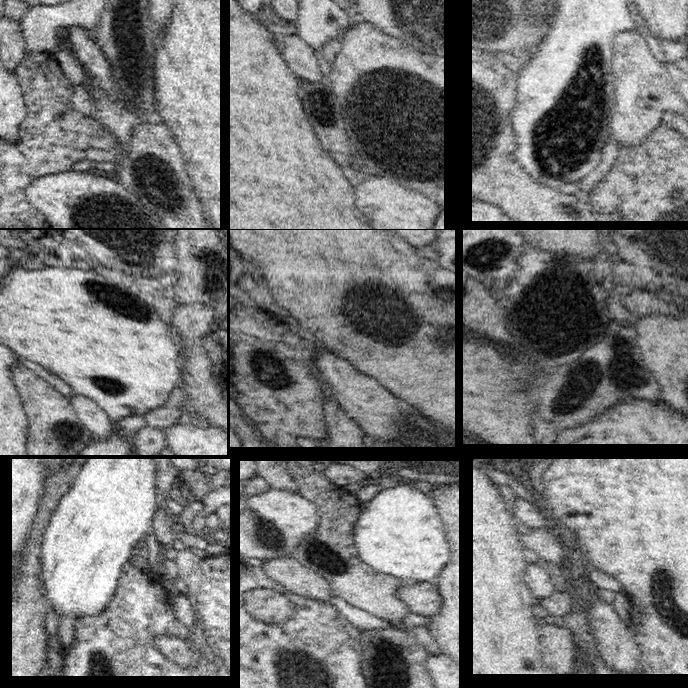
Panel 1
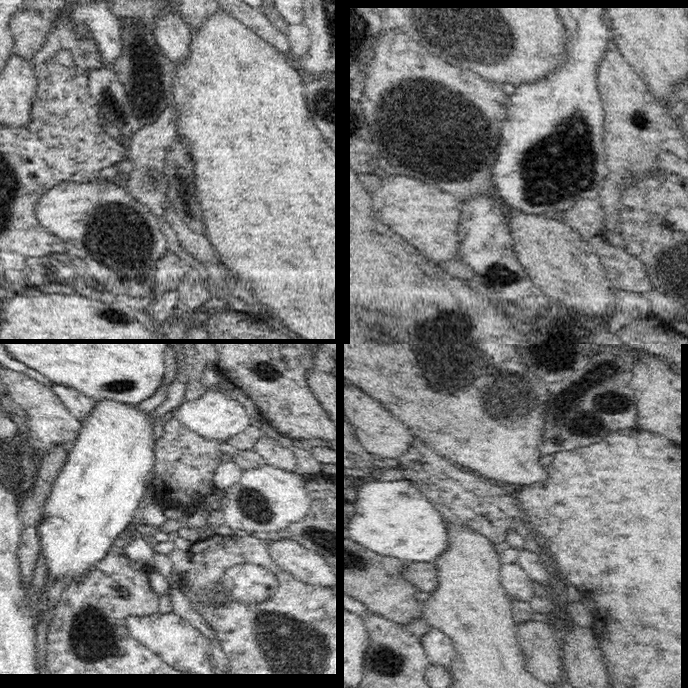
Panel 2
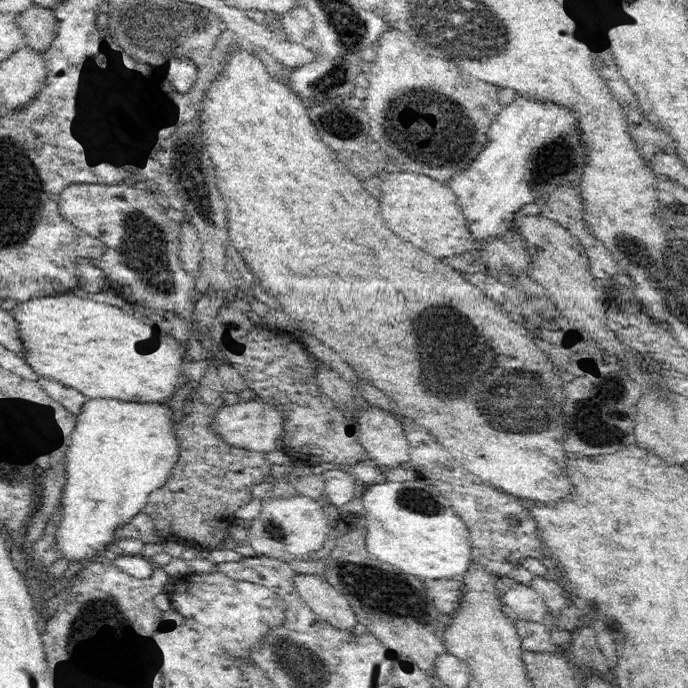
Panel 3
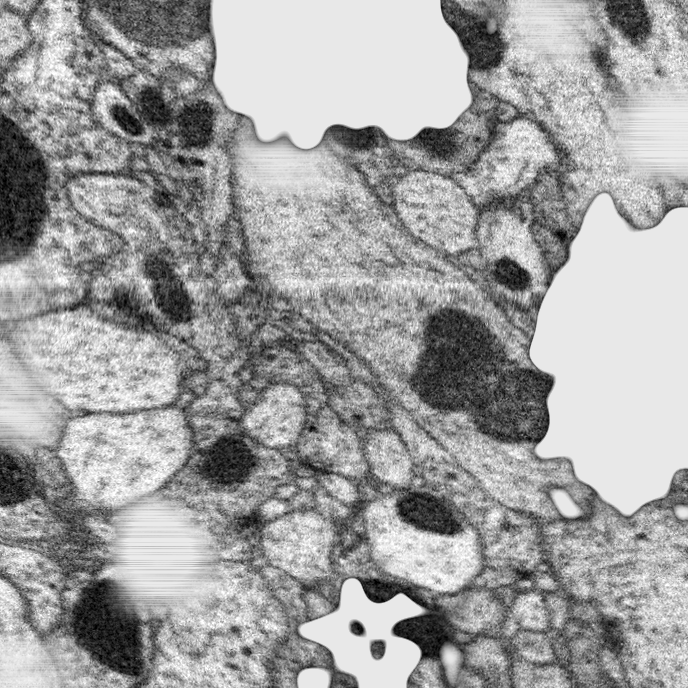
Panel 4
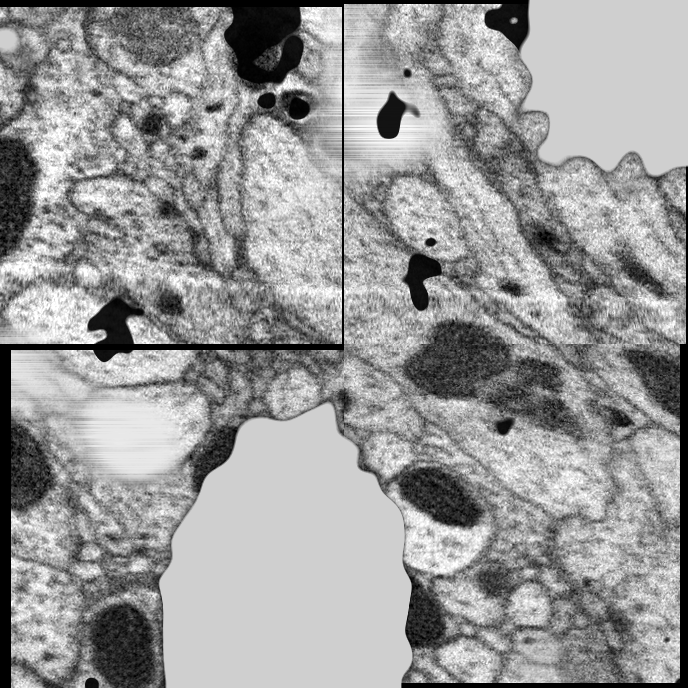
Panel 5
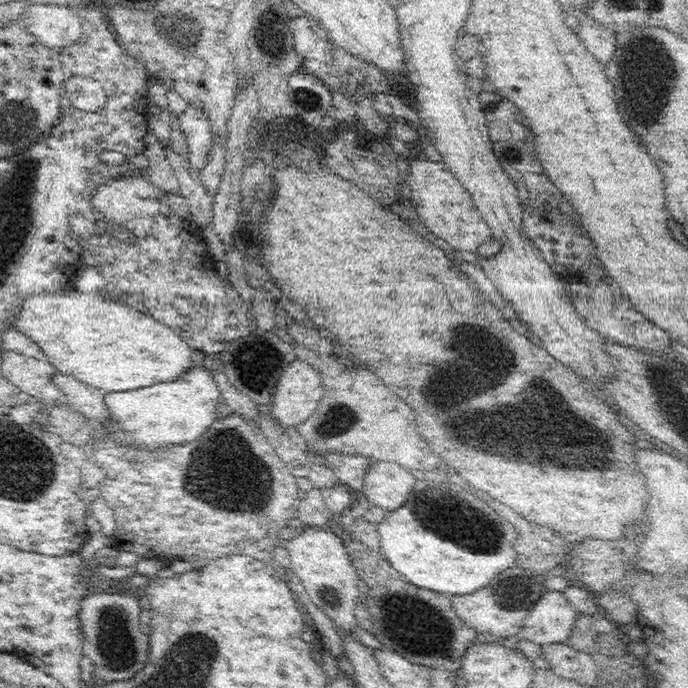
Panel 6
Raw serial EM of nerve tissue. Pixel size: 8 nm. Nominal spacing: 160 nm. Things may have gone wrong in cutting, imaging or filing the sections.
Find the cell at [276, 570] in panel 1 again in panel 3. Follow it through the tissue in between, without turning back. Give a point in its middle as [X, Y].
[331, 606]

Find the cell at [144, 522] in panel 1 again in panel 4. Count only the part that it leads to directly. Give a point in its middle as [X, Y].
[121, 458]

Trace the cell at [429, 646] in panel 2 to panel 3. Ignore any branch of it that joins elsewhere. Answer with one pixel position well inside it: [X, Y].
[456, 673]

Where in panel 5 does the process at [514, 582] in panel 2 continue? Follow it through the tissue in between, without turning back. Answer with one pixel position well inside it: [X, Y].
[529, 607]

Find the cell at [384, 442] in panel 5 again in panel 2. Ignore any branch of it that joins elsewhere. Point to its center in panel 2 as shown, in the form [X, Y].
[383, 436]

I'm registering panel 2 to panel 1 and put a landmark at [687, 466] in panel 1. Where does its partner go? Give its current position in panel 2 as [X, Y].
[660, 480]

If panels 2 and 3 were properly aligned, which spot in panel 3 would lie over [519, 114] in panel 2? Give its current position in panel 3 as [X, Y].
[513, 107]

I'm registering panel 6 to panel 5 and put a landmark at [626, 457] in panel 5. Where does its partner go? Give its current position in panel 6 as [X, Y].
[629, 468]

